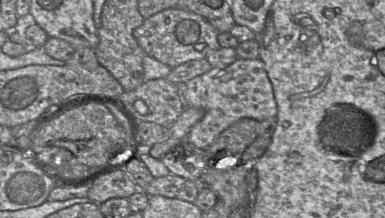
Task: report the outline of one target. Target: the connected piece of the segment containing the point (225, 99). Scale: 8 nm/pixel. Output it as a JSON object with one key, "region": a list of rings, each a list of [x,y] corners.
{"region":[[[238,58],[226,68],[212,68],[185,84],[176,84],[184,100],[184,109],[193,107],[205,111],[203,118],[189,131],[186,141],[200,149],[207,149],[224,130],[242,118],[263,121],[276,117],[277,103],[267,75],[260,58]]]}

